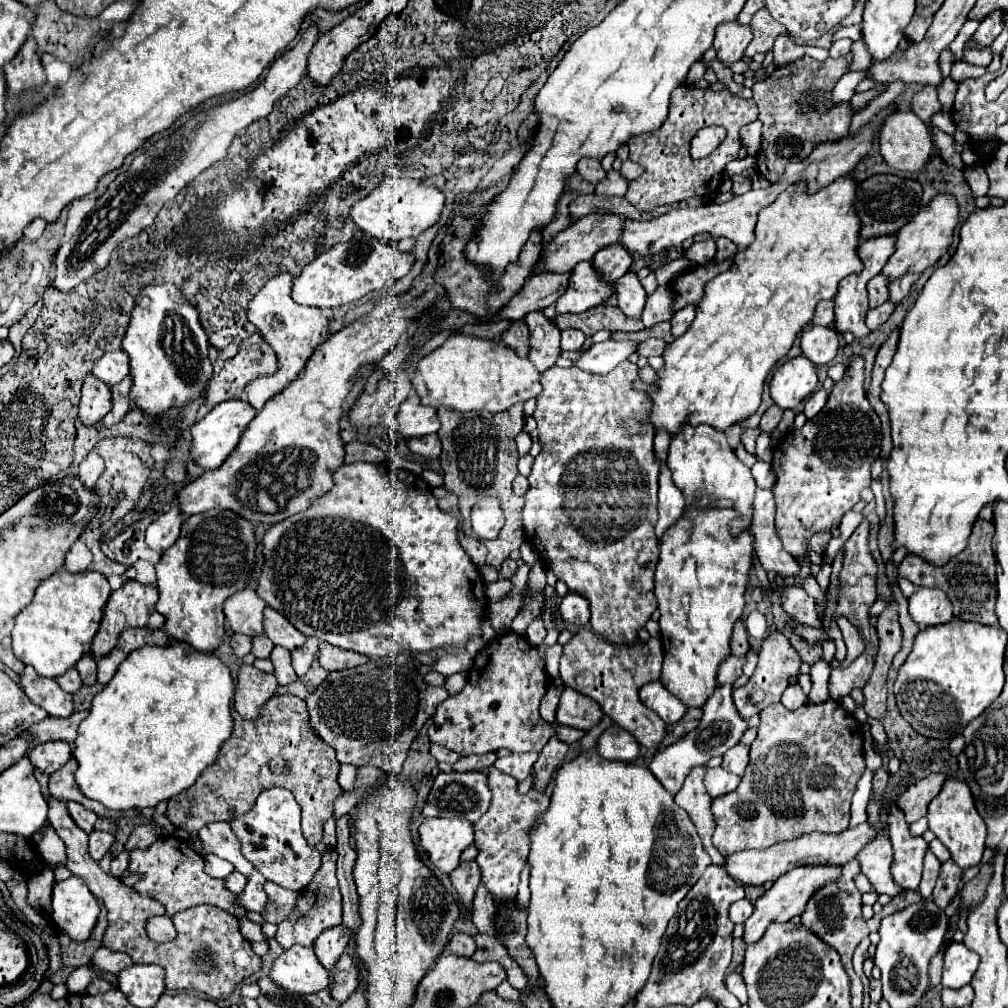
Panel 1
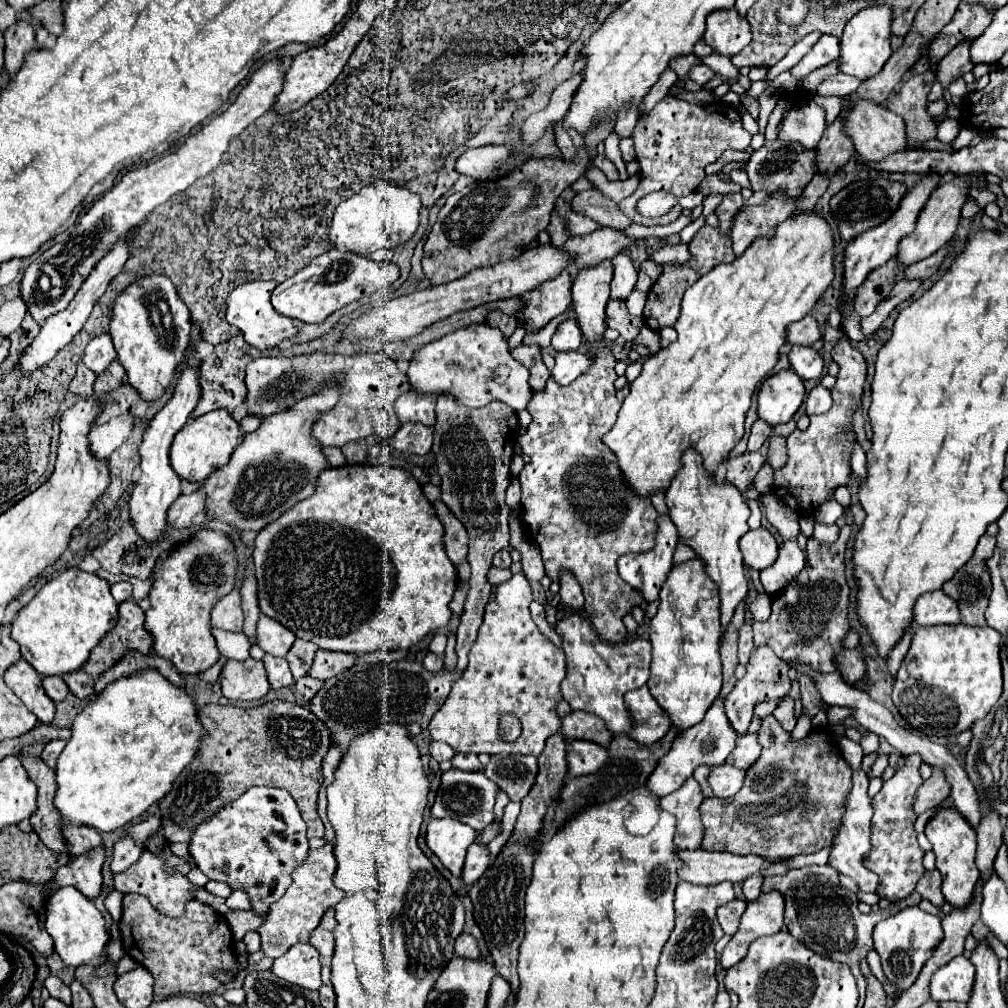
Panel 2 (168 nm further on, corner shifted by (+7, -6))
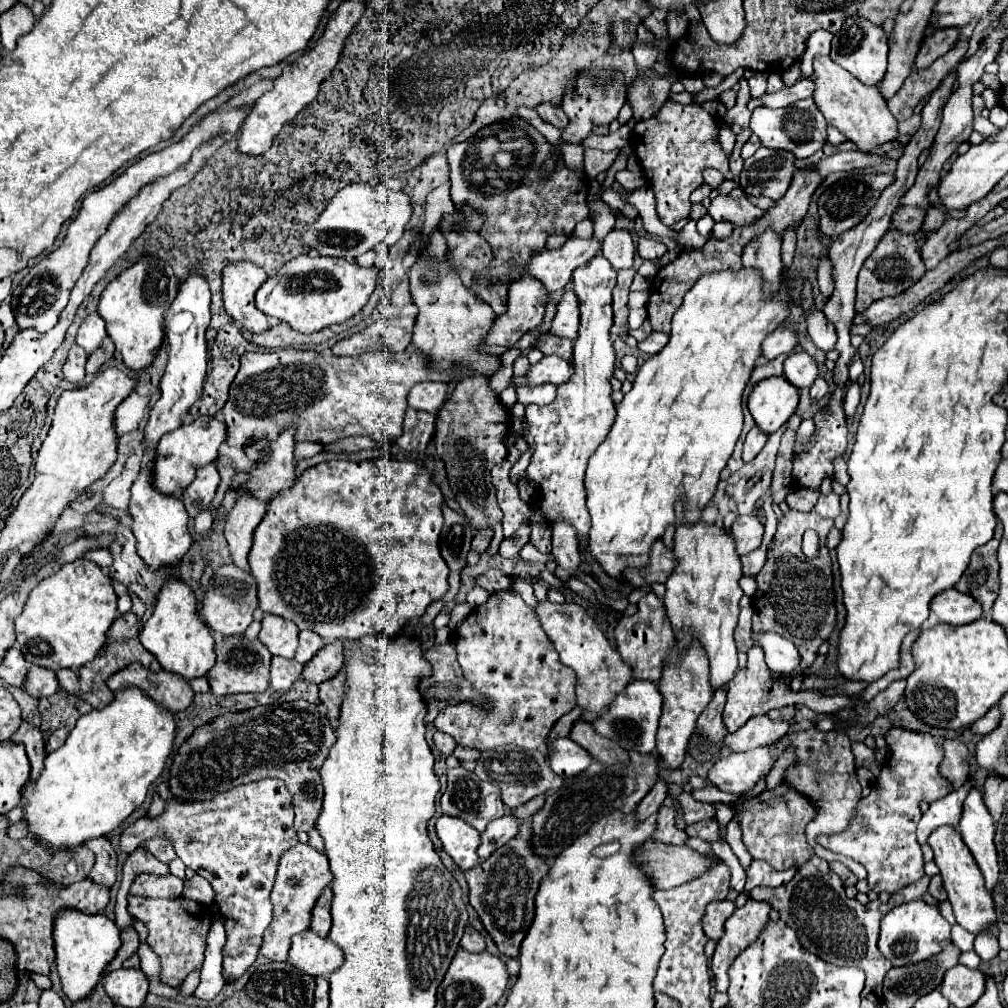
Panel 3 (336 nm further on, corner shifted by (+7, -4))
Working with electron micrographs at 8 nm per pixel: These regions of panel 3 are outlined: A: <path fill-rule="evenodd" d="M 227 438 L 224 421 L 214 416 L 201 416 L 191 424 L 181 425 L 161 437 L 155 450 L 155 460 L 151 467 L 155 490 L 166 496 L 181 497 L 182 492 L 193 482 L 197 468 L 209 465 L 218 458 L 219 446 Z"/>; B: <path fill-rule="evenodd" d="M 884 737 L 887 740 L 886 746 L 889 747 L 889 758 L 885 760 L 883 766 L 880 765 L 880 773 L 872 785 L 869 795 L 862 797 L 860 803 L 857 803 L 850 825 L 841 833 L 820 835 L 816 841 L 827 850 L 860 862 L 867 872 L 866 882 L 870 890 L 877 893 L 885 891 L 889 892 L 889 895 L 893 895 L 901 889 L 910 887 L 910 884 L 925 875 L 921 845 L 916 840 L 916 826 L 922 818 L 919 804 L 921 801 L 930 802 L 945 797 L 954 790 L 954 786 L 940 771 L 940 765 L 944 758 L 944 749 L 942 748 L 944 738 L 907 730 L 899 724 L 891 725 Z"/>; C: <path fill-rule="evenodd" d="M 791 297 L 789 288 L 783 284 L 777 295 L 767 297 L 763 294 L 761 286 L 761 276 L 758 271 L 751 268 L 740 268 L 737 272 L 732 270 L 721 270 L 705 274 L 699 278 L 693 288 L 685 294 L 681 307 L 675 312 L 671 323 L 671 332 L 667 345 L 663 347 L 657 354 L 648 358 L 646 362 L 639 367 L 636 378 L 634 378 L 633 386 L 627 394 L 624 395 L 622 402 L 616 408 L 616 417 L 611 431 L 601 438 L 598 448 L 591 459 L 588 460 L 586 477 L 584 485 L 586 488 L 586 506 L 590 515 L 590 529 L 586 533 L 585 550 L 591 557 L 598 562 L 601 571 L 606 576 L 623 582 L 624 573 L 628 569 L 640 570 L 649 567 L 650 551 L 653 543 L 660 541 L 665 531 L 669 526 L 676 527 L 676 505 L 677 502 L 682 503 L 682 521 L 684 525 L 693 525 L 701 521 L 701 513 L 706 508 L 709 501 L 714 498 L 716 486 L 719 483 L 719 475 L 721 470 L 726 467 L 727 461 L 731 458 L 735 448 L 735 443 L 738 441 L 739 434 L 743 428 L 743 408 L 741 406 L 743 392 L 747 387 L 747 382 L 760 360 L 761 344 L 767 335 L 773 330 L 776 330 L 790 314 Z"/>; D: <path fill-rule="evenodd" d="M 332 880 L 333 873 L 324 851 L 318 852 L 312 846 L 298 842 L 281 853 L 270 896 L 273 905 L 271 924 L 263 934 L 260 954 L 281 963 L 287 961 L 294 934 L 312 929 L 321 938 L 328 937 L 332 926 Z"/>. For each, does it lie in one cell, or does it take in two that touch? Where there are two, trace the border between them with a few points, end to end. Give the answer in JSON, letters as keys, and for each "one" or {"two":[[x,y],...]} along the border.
{"A":"one","B":"one","C":"one","D":{"two":[[329,887],[327,886],[322,891],[312,908],[309,922],[310,928]]}}

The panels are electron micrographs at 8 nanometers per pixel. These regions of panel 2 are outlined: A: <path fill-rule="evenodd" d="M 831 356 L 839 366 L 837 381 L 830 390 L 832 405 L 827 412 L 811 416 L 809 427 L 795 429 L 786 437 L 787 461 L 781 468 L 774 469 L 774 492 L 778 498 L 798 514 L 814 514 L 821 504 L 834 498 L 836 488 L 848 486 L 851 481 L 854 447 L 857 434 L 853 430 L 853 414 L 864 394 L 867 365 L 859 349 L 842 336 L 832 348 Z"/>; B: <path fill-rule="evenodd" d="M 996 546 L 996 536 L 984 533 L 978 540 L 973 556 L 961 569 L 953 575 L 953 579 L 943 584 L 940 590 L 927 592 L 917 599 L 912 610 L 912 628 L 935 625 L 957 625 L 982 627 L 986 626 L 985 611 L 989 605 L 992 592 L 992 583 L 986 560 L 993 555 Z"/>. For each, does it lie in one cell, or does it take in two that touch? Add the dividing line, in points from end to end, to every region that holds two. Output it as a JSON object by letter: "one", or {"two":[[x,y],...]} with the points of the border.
{"A":"one","B":{"two":[[940,589],[956,604],[960,622]]}}

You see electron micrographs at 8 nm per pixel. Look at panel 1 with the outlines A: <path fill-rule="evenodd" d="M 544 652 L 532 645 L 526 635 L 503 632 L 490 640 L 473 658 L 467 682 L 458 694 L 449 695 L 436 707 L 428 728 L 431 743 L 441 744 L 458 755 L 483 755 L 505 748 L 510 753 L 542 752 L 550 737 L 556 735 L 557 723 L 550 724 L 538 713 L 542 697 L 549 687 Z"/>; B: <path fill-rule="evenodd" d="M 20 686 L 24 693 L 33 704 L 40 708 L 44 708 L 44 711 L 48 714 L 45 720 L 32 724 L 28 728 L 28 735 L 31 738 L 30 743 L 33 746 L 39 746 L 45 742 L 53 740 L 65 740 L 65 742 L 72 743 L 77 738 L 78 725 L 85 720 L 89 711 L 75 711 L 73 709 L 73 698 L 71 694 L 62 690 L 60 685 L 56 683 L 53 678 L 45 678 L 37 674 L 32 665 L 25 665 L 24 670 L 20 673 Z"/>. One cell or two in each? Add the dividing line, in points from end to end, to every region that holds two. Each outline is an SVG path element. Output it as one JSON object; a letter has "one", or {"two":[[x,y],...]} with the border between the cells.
{"A":"one","B":{"two":[[75,711],[66,717],[48,715]]}}

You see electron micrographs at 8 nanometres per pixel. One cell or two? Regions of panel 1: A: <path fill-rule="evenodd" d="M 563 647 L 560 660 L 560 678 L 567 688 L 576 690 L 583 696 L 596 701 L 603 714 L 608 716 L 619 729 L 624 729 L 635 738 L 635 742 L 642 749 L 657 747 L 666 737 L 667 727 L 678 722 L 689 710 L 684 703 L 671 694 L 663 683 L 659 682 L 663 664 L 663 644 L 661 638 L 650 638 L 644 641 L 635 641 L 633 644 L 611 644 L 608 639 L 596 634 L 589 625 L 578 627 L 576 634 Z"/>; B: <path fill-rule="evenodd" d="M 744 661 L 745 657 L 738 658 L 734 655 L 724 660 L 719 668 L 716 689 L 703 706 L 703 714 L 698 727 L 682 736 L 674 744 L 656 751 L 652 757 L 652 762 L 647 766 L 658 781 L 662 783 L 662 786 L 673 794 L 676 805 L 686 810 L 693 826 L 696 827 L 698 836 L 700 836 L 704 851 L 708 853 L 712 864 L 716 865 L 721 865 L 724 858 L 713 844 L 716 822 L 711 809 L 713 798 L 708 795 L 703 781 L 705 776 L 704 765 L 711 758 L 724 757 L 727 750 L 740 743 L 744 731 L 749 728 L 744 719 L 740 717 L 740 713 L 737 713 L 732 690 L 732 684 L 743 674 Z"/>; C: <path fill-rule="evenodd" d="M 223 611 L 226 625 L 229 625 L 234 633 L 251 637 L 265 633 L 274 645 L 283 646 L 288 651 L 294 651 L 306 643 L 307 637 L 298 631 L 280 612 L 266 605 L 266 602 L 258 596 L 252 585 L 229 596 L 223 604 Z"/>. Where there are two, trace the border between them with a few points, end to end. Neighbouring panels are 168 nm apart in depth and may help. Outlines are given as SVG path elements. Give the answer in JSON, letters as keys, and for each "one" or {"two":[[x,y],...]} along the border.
{"A":{"two":[[658,681],[650,680],[644,683],[638,689],[637,695],[649,709],[668,725]]},"B":{"two":[[703,767],[701,765],[694,767],[687,774],[678,791],[673,795]]},"C":{"two":[[267,605],[262,611],[264,632]]}}

